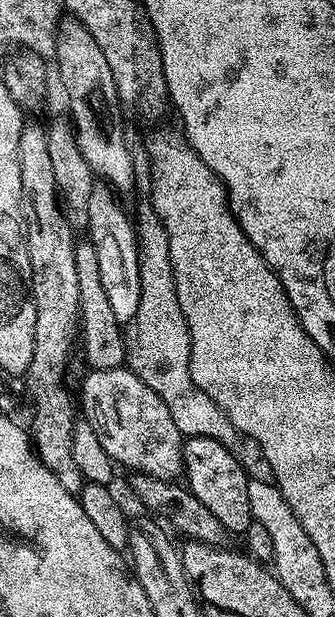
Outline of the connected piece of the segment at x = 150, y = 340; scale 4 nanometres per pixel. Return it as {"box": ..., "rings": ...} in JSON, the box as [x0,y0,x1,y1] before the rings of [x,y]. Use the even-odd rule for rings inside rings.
{"box":[126,145,238,447],"rings":[[[143,145],[131,147],[132,163],[136,169],[135,189],[140,190],[141,202],[134,210],[134,229],[136,231],[136,251],[138,252],[138,276],[140,277],[140,299],[138,312],[134,319],[136,339],[131,339],[126,354],[127,365],[146,383],[170,408],[172,415],[180,423],[181,435],[193,438],[206,436],[218,440],[218,444],[235,447],[238,432],[232,421],[194,384],[190,376],[190,328],[182,316],[182,304],[178,304],[178,292],[174,284],[174,268],[170,260],[170,236],[166,236],[166,224],[152,207],[152,158]]]}

